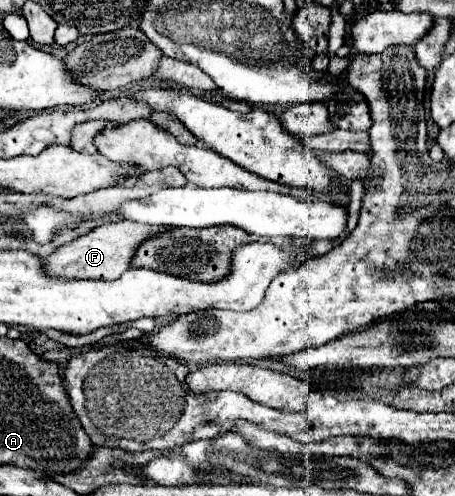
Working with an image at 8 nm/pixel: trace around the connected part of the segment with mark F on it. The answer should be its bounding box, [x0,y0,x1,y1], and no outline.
[45,222,167,280]

